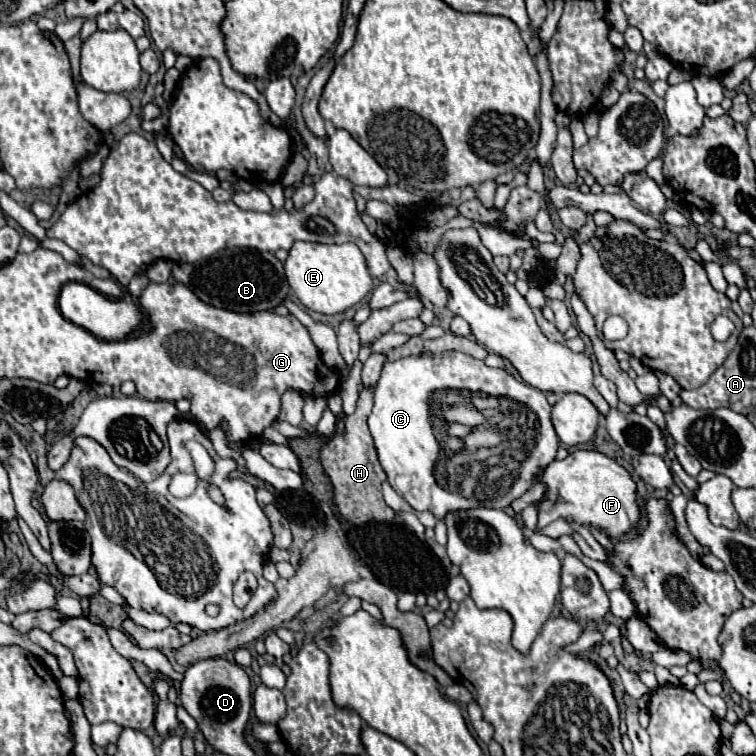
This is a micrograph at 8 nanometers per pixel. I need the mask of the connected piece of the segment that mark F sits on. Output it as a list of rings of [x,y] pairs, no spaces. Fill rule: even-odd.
[[[575,451],[563,461],[553,461],[537,481],[547,485],[547,493],[539,503],[539,527],[563,517],[567,521],[577,521],[585,527],[599,527],[611,537],[619,537],[635,527],[639,521],[639,507],[635,495],[635,481],[631,475],[617,465],[613,459],[599,451]]]

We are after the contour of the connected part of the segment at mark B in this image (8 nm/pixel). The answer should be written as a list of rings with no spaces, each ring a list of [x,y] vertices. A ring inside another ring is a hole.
[[[227,249],[213,255],[207,263],[189,265],[189,263],[175,263],[173,277],[177,283],[191,287],[191,291],[203,301],[219,309],[239,311],[239,313],[261,313],[261,311],[275,311],[275,307],[283,305],[291,287],[285,277],[283,263],[267,251],[255,249]]]

